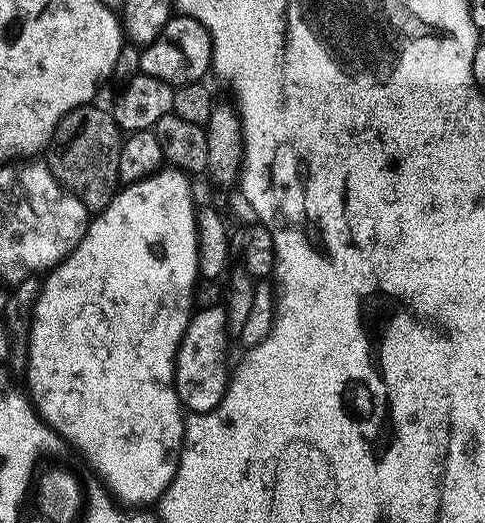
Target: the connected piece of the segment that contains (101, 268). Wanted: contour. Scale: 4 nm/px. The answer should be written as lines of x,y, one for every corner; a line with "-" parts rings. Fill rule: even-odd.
164,167
145,179
123,185
116,192
115,198
88,220
87,230
79,246
46,274
47,279
44,278
35,308
35,318
31,324
31,342
25,366
25,389
31,404
35,406
40,417
44,417
47,422
60,429
66,438
77,443
86,464
88,461
99,472
98,480
127,507
154,506
169,487
183,454
185,408
175,390
175,356
193,316
195,291
200,280
197,204
195,205
195,197
191,194
191,185
187,181
190,180
185,179
181,170

